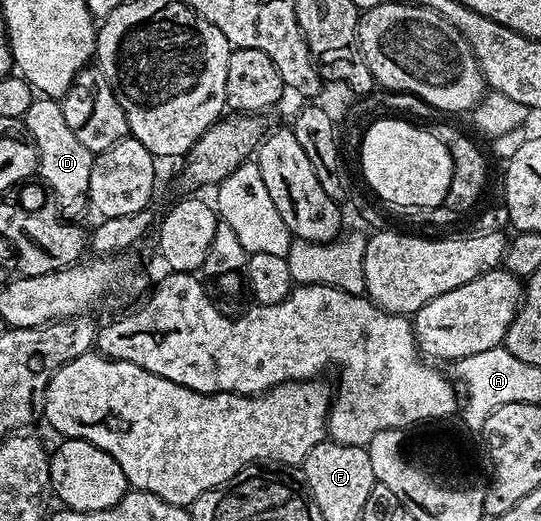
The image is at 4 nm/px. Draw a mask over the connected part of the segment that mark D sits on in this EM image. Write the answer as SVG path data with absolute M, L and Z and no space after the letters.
M33 97L30 108L26 108L22 121L24 127L28 129L28 135L32 137L33 144L36 145L38 178L41 178L52 189L59 213L65 219L75 219L75 214L82 213L84 209L87 211L90 206L88 193L94 157L92 150L78 141L78 136L74 136L70 124L66 124L64 107L55 98Z

